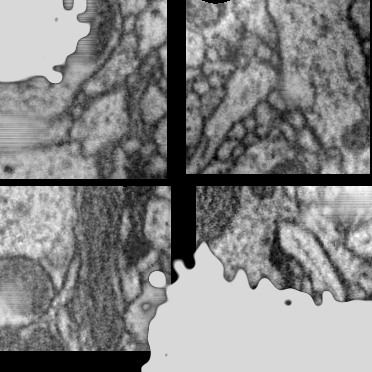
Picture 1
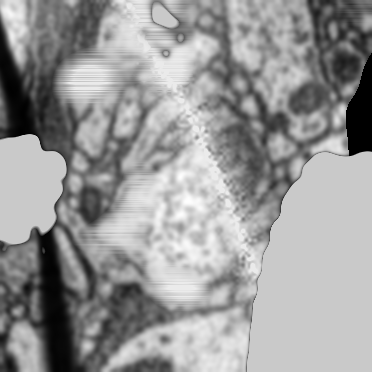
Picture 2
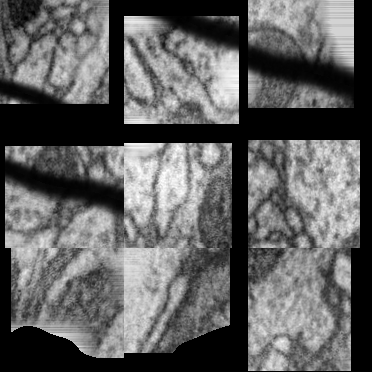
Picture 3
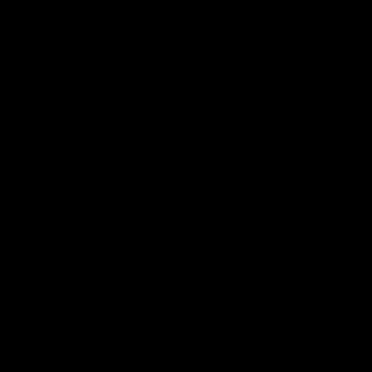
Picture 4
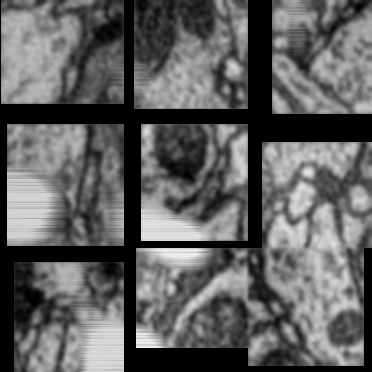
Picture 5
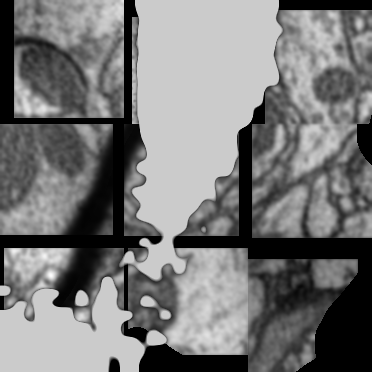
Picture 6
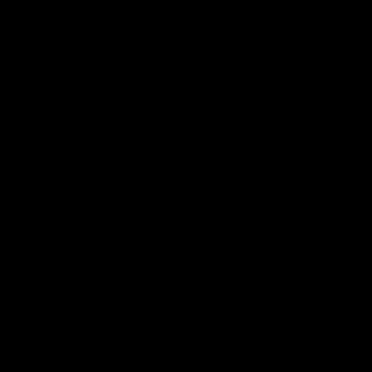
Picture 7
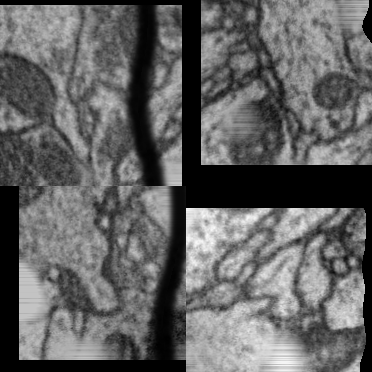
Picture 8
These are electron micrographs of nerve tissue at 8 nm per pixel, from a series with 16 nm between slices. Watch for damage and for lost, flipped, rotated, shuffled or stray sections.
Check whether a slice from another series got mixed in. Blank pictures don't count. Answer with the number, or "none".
none

